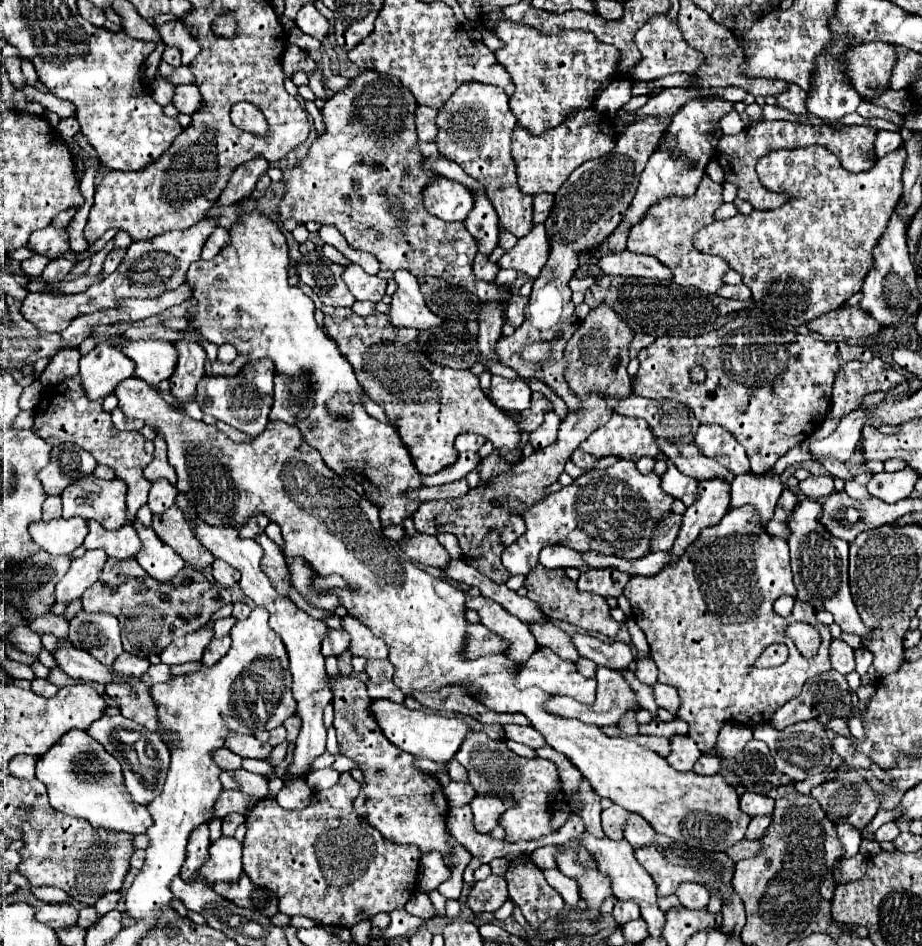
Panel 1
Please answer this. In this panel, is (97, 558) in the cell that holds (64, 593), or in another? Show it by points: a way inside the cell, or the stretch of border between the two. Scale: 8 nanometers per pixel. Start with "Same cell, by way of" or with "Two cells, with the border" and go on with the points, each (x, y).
Same cell, by way of (80, 577)

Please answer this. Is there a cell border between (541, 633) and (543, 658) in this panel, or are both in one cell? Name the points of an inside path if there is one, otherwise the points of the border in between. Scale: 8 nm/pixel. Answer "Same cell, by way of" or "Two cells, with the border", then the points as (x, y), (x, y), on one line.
Two cells, with the border (539, 646), (550, 648), (559, 658), (575, 663)

